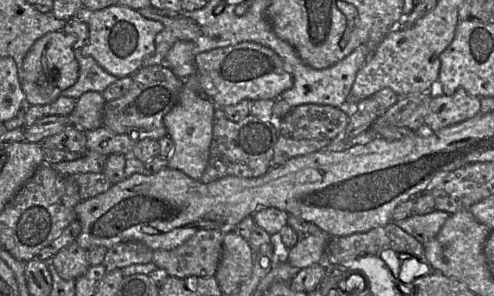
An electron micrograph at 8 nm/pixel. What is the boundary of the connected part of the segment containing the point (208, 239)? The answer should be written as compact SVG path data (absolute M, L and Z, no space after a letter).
M202 229L176 248L154 250L152 262L169 276L212 277L221 261L223 241L221 231Z

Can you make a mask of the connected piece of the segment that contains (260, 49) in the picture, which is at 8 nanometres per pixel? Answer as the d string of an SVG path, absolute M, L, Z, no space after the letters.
M244 41L199 53L195 56L195 65L204 95L220 108L235 105L244 99L277 99L282 92L293 86L293 77L285 70L281 57L272 49L255 42Z

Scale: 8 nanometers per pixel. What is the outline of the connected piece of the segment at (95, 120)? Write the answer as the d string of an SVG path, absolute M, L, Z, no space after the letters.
M86 92L77 101L68 116L70 123L82 131L95 130L103 125L106 100L102 93Z

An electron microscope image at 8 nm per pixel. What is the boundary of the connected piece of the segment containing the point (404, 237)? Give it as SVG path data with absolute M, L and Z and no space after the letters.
M395 222L368 232L331 236L324 251L324 263L338 265L366 255L379 256L386 250L396 252L402 261L415 257L422 263L428 263L424 245L403 231Z

